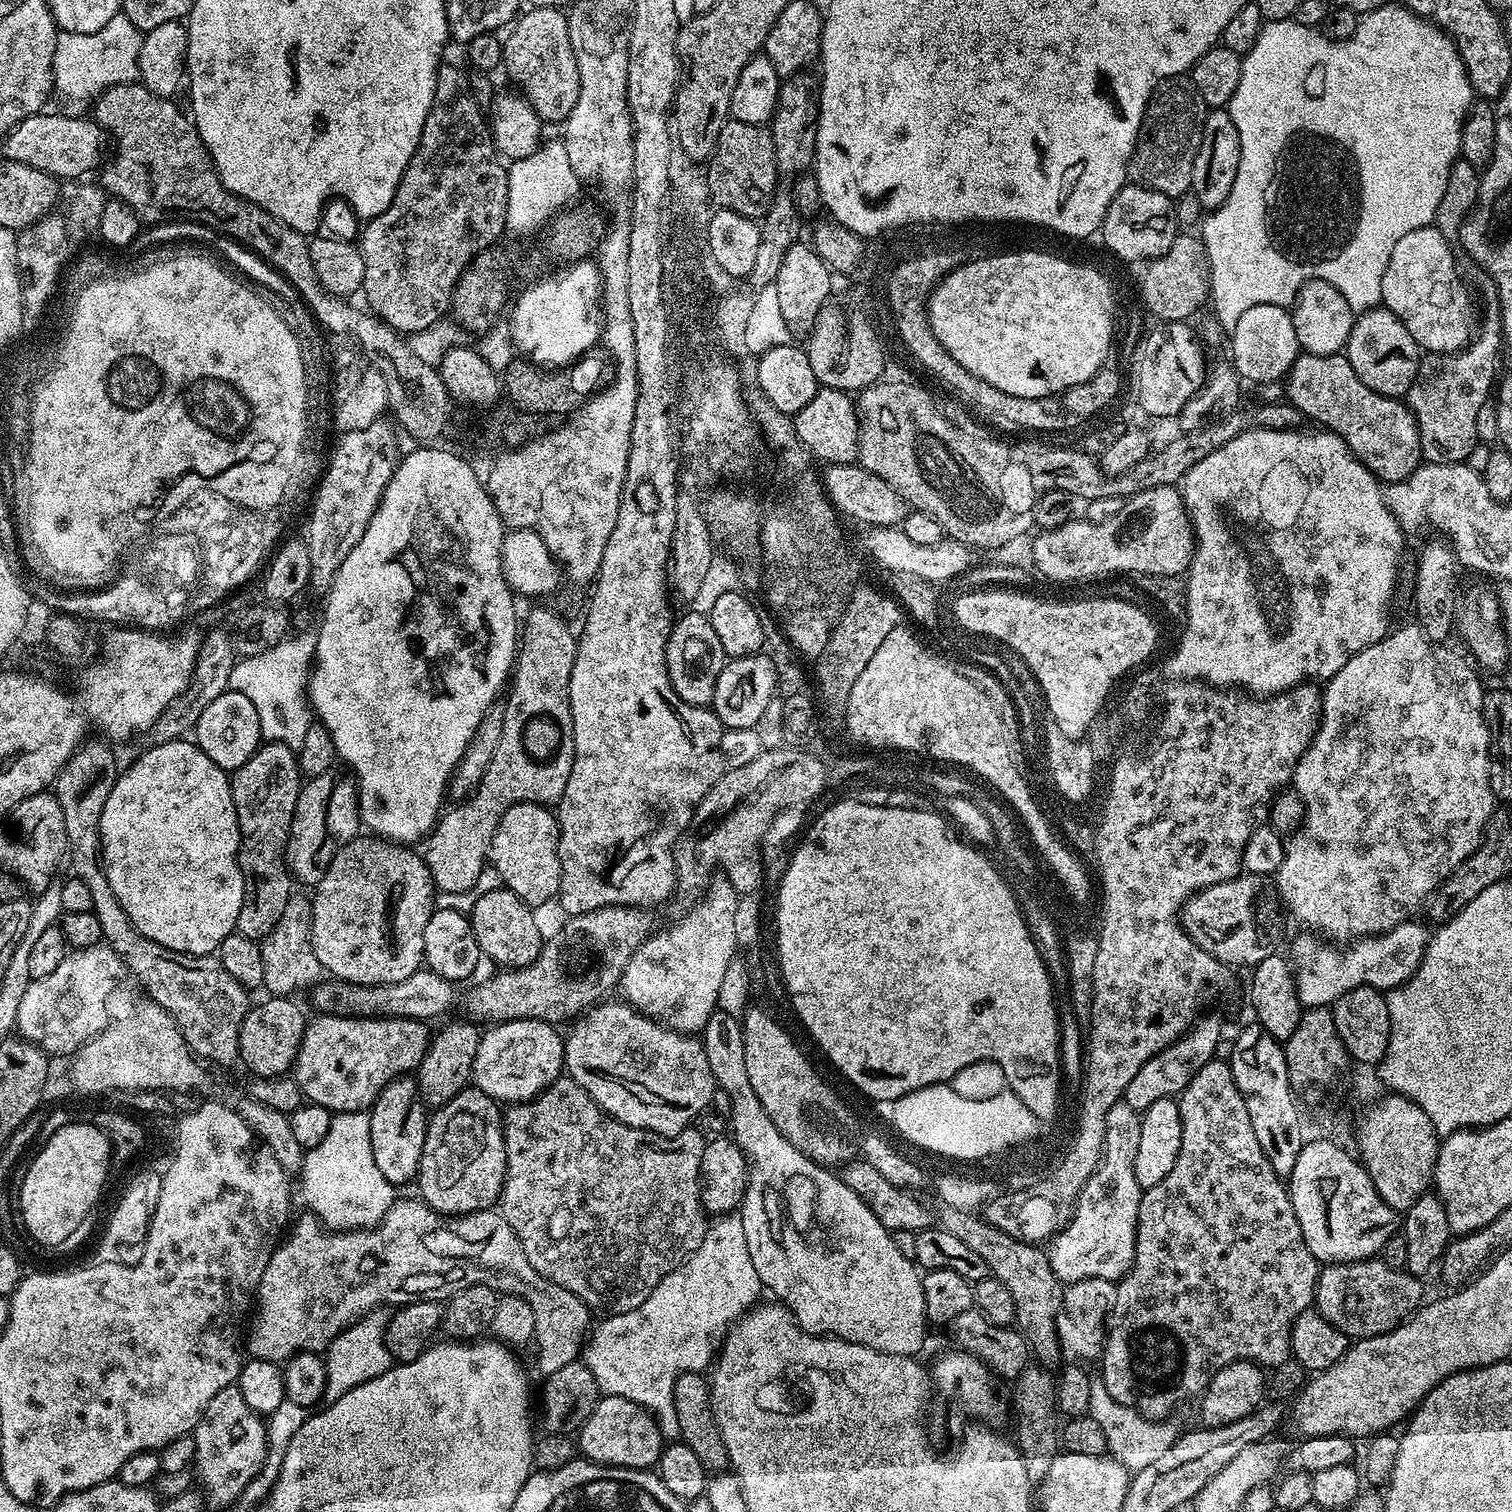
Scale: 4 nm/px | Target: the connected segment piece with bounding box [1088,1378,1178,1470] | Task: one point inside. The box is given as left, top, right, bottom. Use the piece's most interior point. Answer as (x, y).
(1133, 1441)

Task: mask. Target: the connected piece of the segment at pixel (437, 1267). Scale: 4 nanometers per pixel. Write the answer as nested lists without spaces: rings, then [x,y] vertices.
[[[397,1199],[396,1203],[392,1204],[390,1210],[384,1215],[384,1219],[381,1220],[376,1227],[369,1229],[355,1228],[352,1232],[337,1232],[333,1229],[326,1228],[324,1223],[318,1219],[317,1216],[311,1214],[304,1214],[304,1217],[302,1217],[296,1225],[293,1223],[286,1238],[281,1239],[280,1243],[276,1245],[274,1254],[270,1258],[270,1262],[266,1266],[266,1270],[260,1279],[260,1287],[258,1289],[258,1304],[260,1300],[260,1309],[256,1312],[256,1321],[253,1322],[252,1329],[250,1329],[250,1324],[246,1332],[247,1355],[254,1360],[275,1360],[277,1362],[283,1362],[288,1360],[289,1357],[296,1352],[323,1353],[328,1345],[332,1343],[332,1340],[338,1338],[338,1334],[345,1332],[350,1325],[367,1316],[369,1312],[377,1311],[381,1306],[384,1306],[384,1303],[392,1304],[391,1306],[403,1306],[412,1303],[414,1300],[444,1302],[458,1290],[466,1290],[466,1286],[485,1284],[494,1289],[497,1294],[520,1296],[526,1302],[530,1302],[530,1306],[536,1312],[536,1317],[534,1318],[534,1326],[536,1327],[534,1348],[540,1351],[536,1356],[536,1360],[540,1363],[541,1377],[546,1378],[550,1374],[554,1374],[554,1370],[562,1370],[562,1366],[570,1366],[570,1362],[581,1359],[586,1347],[586,1341],[590,1335],[590,1329],[594,1324],[594,1319],[592,1320],[593,1313],[590,1311],[588,1305],[582,1302],[582,1298],[578,1298],[578,1294],[570,1294],[570,1290],[566,1290],[562,1286],[550,1282],[542,1274],[538,1274],[538,1270],[534,1270],[534,1266],[530,1266],[530,1262],[526,1258],[526,1254],[522,1250],[522,1246],[518,1242],[514,1230],[508,1225],[506,1218],[500,1215],[499,1211],[481,1210],[479,1212],[469,1212],[466,1216],[453,1216],[447,1220],[441,1216],[440,1213],[435,1212],[429,1204],[425,1204],[423,1199],[415,1199],[416,1200]]]

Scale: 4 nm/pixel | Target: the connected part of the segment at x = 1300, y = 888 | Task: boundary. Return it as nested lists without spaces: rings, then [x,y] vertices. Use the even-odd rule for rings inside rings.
[[[1408,622],[1405,628],[1393,627],[1387,636],[1381,638],[1377,644],[1371,644],[1362,649],[1358,654],[1354,654],[1346,662],[1346,666],[1342,666],[1342,670],[1338,670],[1338,674],[1334,674],[1332,679],[1323,685],[1322,695],[1324,697],[1324,714],[1320,717],[1320,729],[1316,732],[1316,736],[1310,742],[1308,749],[1304,751],[1304,757],[1301,758],[1296,767],[1296,775],[1294,777],[1294,788],[1300,793],[1302,802],[1305,803],[1305,816],[1303,823],[1297,830],[1287,837],[1284,847],[1284,861],[1280,869],[1275,872],[1274,881],[1276,888],[1280,891],[1282,899],[1288,903],[1288,912],[1300,924],[1309,924],[1317,933],[1325,932],[1328,936],[1376,936],[1379,934],[1387,934],[1392,928],[1400,923],[1407,921],[1409,918],[1415,917],[1415,912],[1425,907],[1426,901],[1436,892],[1437,888],[1447,879],[1449,875],[1464,860],[1470,858],[1474,854],[1480,841],[1484,838],[1484,830],[1487,827],[1489,820],[1492,818],[1494,809],[1497,807],[1498,801],[1496,795],[1492,792],[1492,758],[1493,751],[1490,747],[1490,737],[1488,735],[1488,723],[1484,721],[1484,694],[1486,691],[1485,685],[1480,685],[1480,680],[1476,677],[1477,669],[1473,667],[1467,659],[1463,660],[1456,652],[1451,652],[1450,649],[1444,648],[1443,643],[1426,638],[1426,634],[1414,622]]]

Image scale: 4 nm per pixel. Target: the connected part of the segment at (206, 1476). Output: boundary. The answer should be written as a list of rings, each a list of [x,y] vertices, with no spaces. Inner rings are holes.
[[[239,1387],[218,1390],[200,1415],[194,1429],[196,1463],[194,1480],[205,1505],[226,1510],[246,1490],[246,1482],[258,1474],[268,1449],[268,1430],[261,1413],[246,1406]]]

